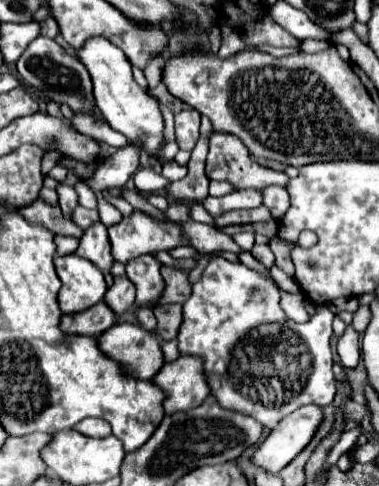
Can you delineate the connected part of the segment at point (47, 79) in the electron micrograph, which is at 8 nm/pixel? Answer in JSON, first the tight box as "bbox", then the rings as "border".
{"bbox":[17,36,101,122],"border":[[[39,36],[31,42],[31,46],[21,54],[17,60],[17,72],[33,92],[43,96],[45,100],[55,100],[55,102],[65,102],[75,114],[91,114],[95,122],[101,122],[97,114],[93,112],[95,108],[95,96],[93,96],[93,82],[89,76],[89,70],[85,64],[79,60],[79,56],[71,56],[65,52],[63,46],[59,46],[55,40]]]}

